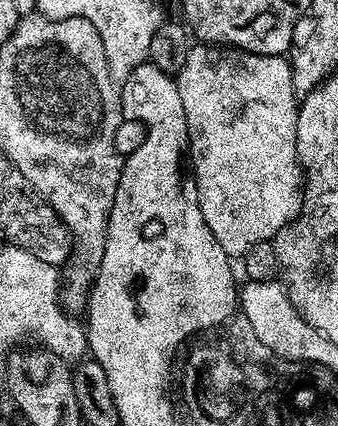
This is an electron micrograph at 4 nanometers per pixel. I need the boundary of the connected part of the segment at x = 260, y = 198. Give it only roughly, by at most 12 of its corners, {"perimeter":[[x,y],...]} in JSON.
{"perimeter":[[193,43],[190,172],[243,258],[304,205],[284,56]]}

